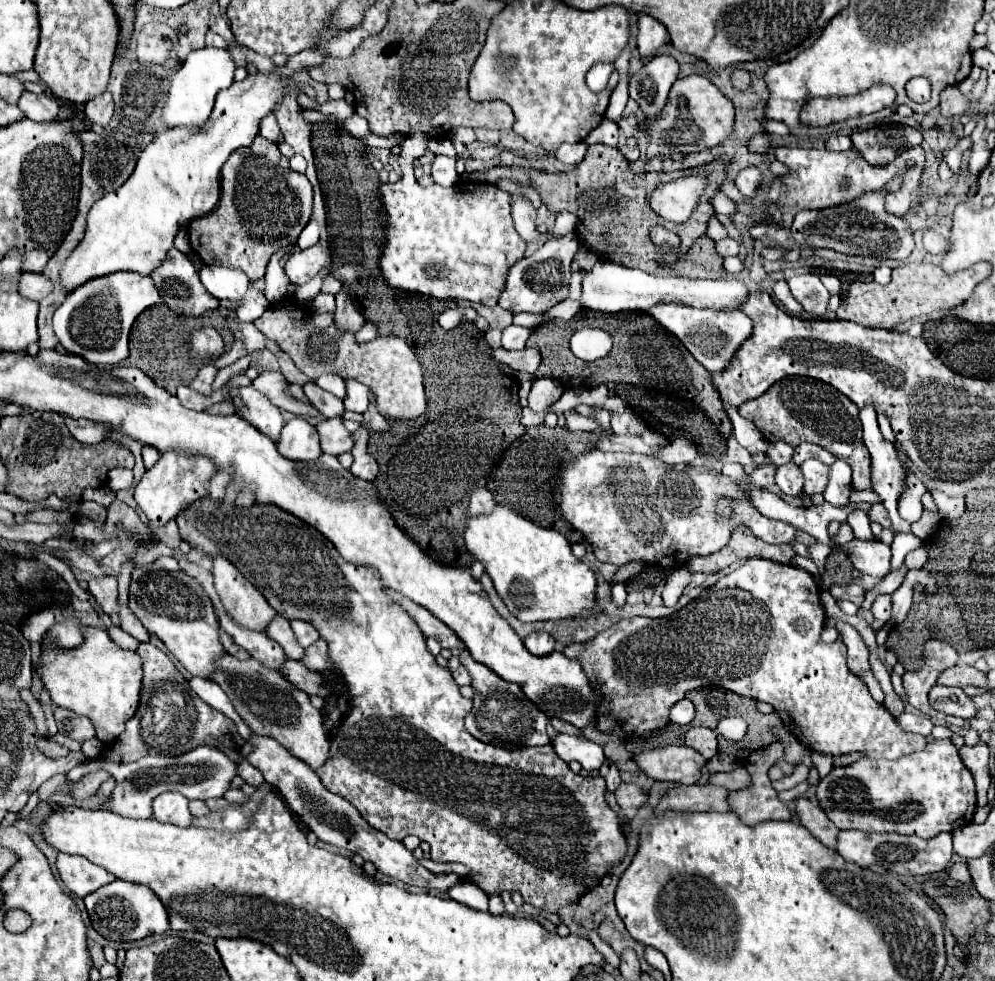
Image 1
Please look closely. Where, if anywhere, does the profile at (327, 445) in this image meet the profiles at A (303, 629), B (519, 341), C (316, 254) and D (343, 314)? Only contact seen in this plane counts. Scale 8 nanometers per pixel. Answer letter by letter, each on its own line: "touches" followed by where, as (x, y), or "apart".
A: apart
B: apart
C: apart
D: apart

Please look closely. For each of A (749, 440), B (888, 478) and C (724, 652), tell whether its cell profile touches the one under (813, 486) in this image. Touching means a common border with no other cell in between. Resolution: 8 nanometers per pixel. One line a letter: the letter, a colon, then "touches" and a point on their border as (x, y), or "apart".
A: apart
B: apart
C: apart

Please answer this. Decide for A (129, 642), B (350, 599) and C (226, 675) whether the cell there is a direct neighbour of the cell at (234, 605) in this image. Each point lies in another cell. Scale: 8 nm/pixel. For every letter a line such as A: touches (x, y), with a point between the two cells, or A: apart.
A: apart
B: touches (248, 581)
C: apart

